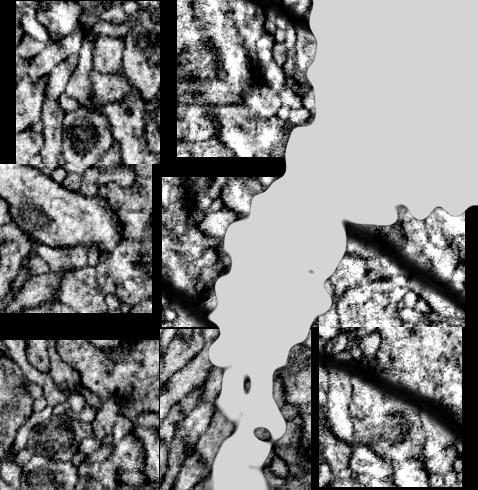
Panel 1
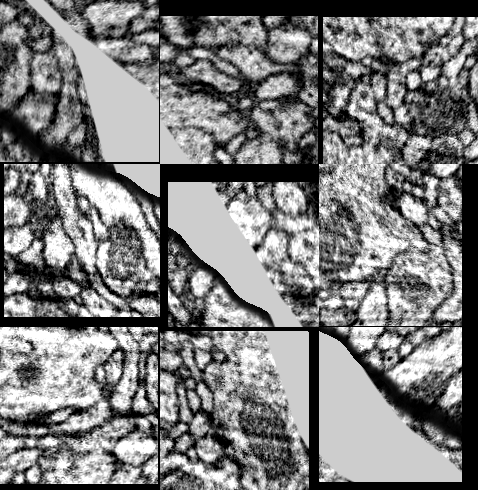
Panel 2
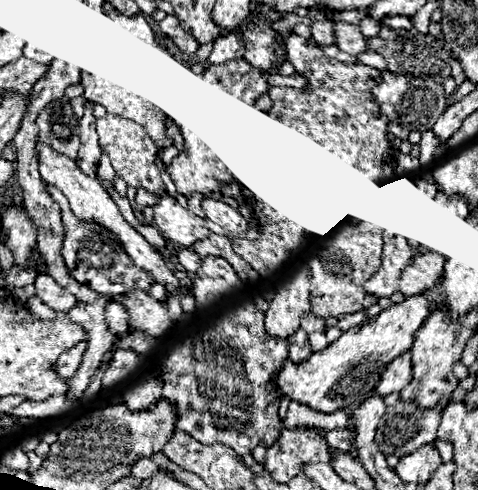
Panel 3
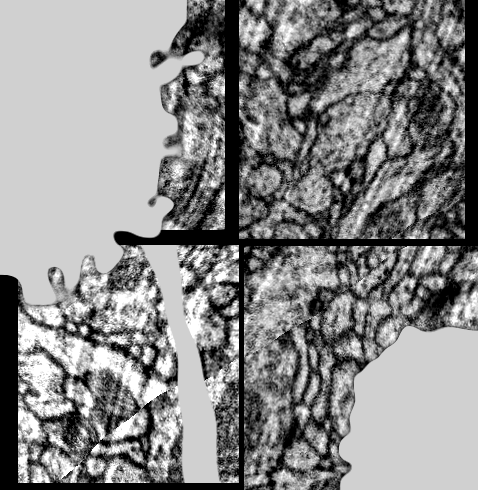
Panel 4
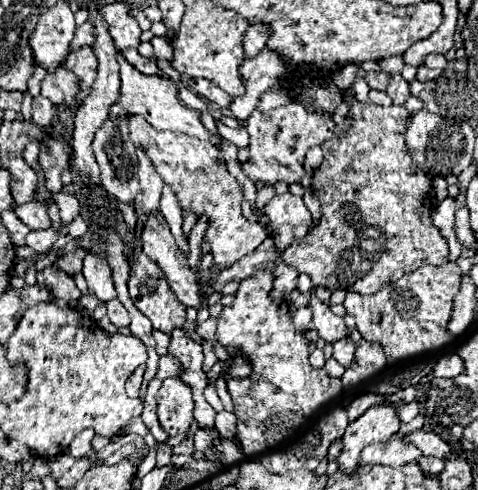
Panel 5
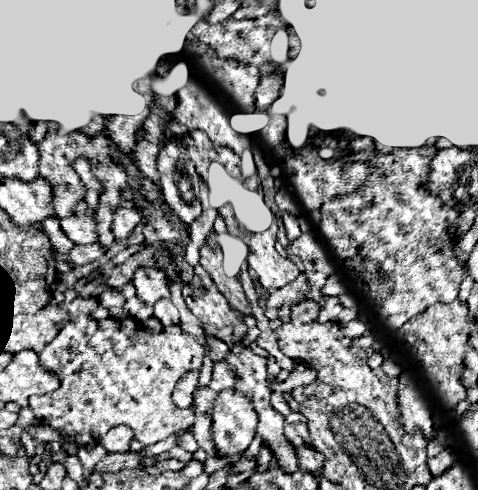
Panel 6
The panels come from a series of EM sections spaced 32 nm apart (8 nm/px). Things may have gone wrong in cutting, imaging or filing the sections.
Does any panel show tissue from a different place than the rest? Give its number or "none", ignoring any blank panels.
none

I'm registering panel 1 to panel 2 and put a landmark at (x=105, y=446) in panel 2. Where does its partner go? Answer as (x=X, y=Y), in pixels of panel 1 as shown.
(x=344, y=282)

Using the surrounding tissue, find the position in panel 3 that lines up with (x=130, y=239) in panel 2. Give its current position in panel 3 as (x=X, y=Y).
(x=106, y=232)

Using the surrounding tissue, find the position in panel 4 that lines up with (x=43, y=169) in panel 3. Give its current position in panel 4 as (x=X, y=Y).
(x=447, y=151)

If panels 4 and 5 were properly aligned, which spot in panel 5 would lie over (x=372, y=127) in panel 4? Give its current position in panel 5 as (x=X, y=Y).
(x=172, y=169)

